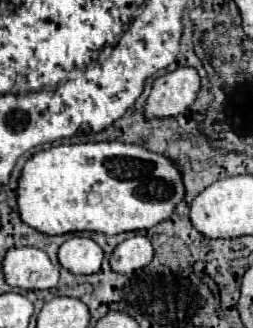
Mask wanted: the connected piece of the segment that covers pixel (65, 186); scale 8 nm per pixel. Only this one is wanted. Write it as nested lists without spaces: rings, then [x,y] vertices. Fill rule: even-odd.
[[[95,142],[95,144],[69,144],[53,146],[49,150],[35,152],[23,166],[17,188],[19,218],[31,228],[43,234],[67,234],[67,232],[101,232],[121,234],[133,230],[147,230],[167,220],[179,200],[183,200],[185,186],[175,164],[143,146],[123,142]]]

